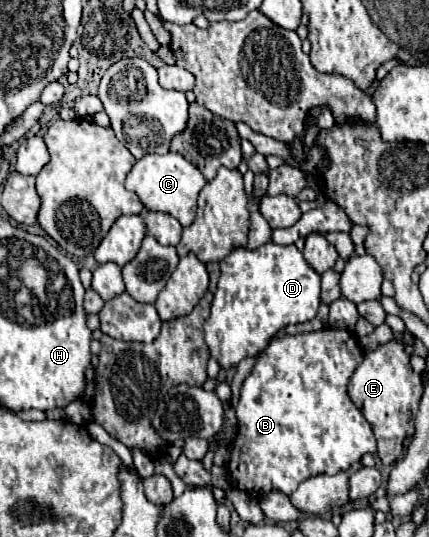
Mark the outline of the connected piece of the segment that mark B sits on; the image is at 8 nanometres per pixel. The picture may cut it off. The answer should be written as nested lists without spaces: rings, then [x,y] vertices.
[[[325,328],[319,332],[273,336],[271,342],[259,352],[257,364],[245,378],[241,388],[241,400],[237,406],[239,436],[231,450],[231,462],[227,464],[233,486],[247,494],[259,494],[279,490],[291,494],[303,480],[319,474],[337,474],[349,470],[363,454],[375,454],[375,436],[361,410],[347,396],[347,382],[355,368],[363,360],[363,350],[357,344],[355,334],[347,330]]]

